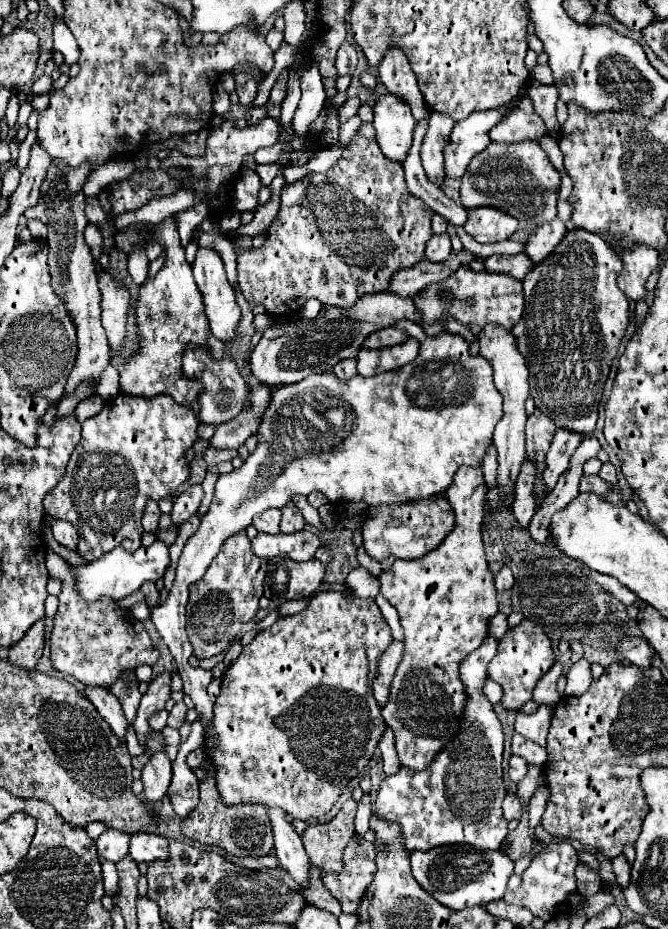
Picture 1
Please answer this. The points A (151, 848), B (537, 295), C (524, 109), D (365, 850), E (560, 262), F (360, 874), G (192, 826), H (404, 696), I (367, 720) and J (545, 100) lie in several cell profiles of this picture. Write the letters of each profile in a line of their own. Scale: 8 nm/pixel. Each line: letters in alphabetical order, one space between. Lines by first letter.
A
B E
C
D F
G
H
I
J

